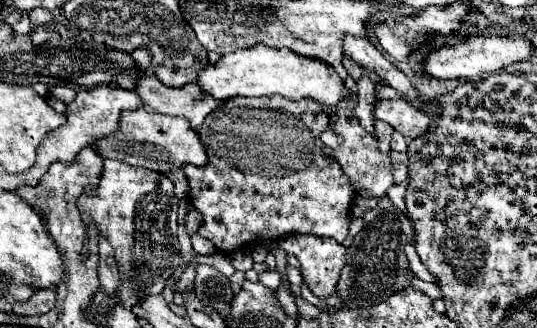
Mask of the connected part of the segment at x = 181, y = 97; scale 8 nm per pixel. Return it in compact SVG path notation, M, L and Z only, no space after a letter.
M148 75L136 81L134 91L140 95L148 109L164 115L184 117L192 129L198 129L204 117L220 105L220 101L204 95L196 83L188 83L184 87L168 87L156 77Z

